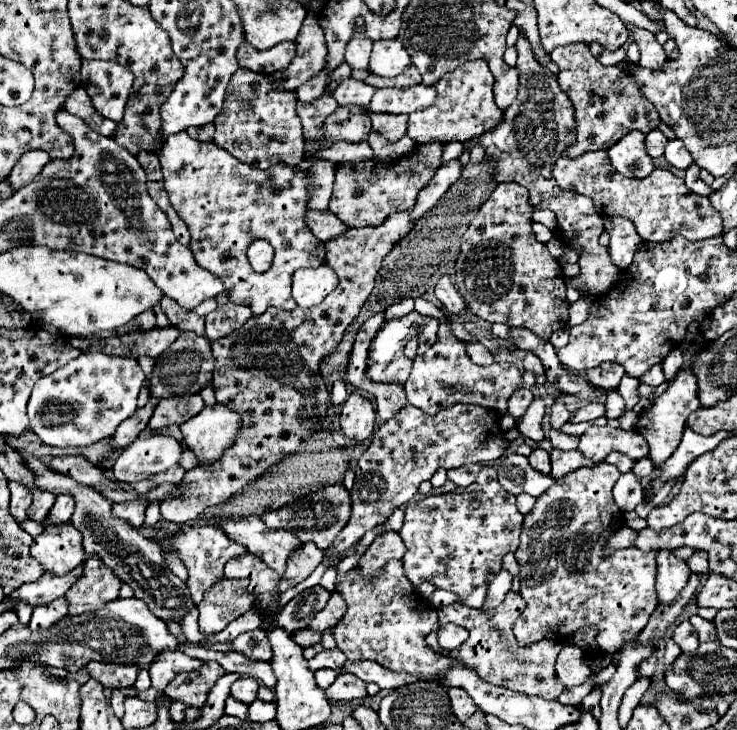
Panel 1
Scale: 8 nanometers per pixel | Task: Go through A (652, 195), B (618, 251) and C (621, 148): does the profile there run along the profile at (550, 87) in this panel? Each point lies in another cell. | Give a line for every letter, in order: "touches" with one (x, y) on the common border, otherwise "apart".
A: touches (587, 196)
B: touches (610, 259)
C: apart

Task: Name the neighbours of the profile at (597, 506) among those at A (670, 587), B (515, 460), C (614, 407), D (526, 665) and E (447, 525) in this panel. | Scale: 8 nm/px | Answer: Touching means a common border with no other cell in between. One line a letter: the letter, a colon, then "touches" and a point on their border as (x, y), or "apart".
A: touches (655, 578)
B: touches (547, 489)
C: apart
D: touches (516, 620)
E: touches (520, 534)

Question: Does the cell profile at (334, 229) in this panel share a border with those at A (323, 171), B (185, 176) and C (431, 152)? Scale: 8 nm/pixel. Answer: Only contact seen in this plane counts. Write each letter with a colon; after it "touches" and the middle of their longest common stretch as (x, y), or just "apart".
A: touches (318, 209)
B: touches (310, 228)
C: touches (338, 218)

